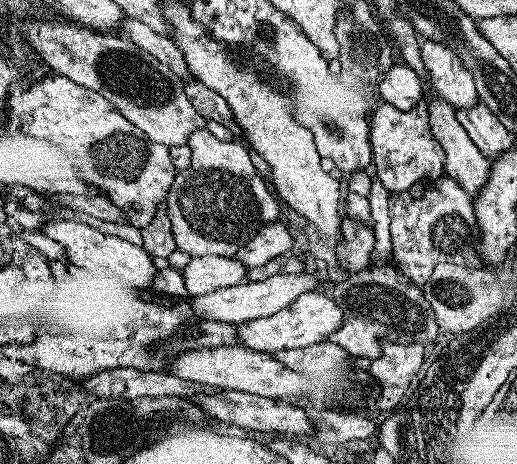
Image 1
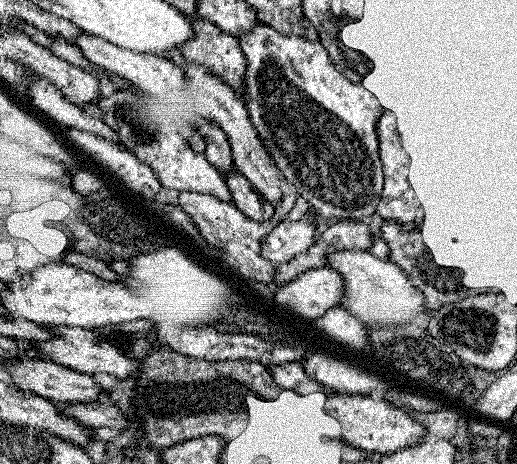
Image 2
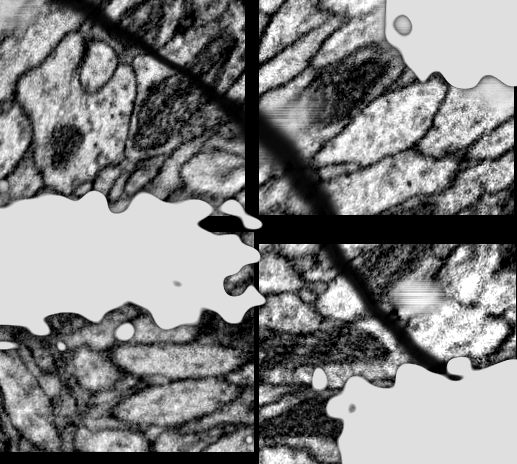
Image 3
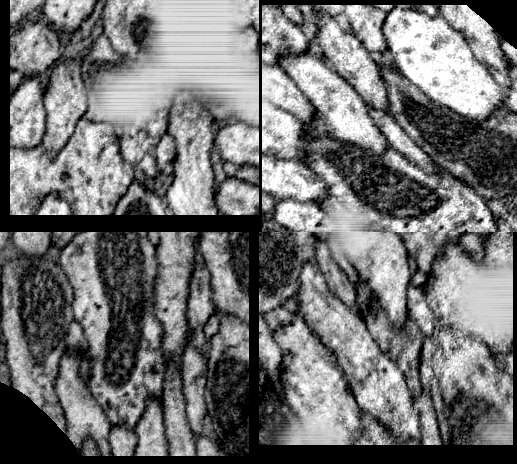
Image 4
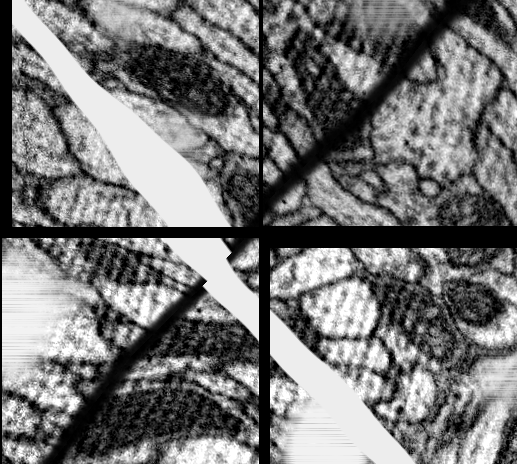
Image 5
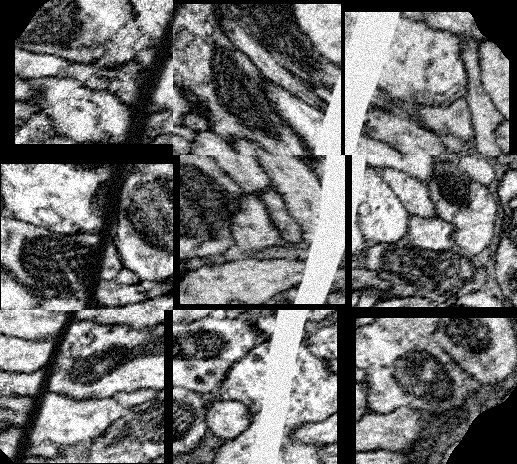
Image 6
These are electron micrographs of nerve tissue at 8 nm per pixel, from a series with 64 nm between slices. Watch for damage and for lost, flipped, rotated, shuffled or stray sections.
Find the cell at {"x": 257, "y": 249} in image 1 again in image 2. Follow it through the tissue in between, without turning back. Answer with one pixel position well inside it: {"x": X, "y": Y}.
{"x": 287, "y": 240}

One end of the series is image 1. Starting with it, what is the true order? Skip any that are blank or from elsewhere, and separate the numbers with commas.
1, 6, 4, 5, 3, 2

